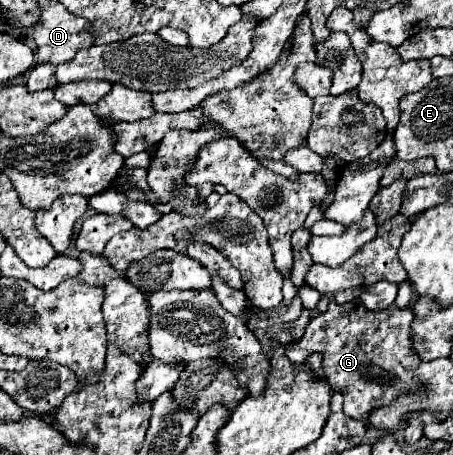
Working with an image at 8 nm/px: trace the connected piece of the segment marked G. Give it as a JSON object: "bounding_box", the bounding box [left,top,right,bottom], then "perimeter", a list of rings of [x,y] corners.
{"bounding_box":[285,299,421,425],"perimeter":[[[359,299],[345,305],[329,301],[327,311],[311,319],[305,335],[297,343],[289,343],[285,355],[291,363],[301,363],[311,351],[323,353],[329,385],[345,395],[343,411],[351,419],[369,425],[369,413],[377,409],[377,405],[391,405],[397,397],[417,389],[415,371],[421,357],[411,349],[411,323],[411,307],[399,309],[393,303],[387,309],[371,311]]]}

